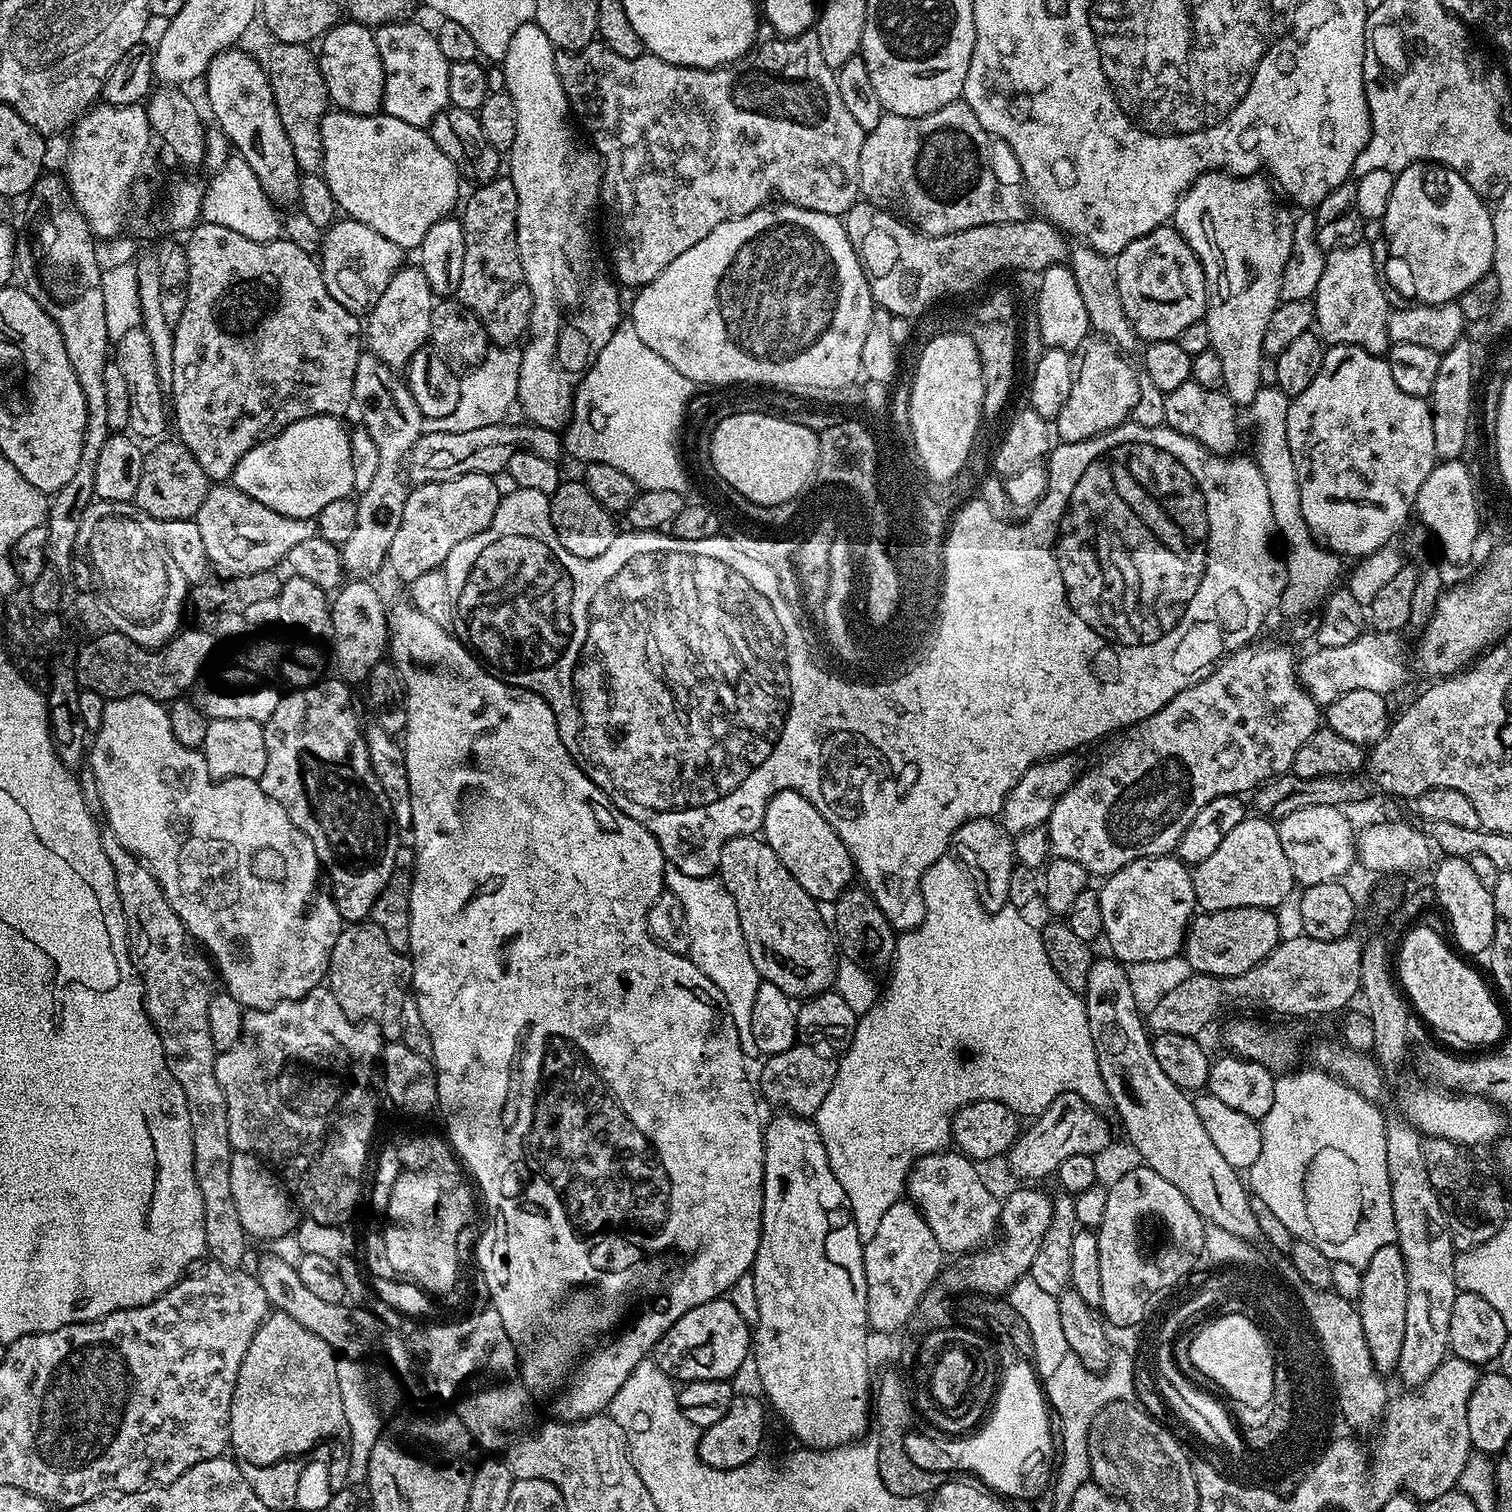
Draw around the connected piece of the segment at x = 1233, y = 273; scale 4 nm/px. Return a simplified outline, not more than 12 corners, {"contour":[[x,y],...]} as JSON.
{"contour":[[1204,172],[1174,227],[1208,279],[1223,391],[1250,406],[1294,216]]}

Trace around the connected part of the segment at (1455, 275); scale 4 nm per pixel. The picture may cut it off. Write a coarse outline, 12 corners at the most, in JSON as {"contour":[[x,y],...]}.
{"contour":[[1411,164],[1383,212],[1419,303],[1492,270],[1489,205],[1459,172]]}

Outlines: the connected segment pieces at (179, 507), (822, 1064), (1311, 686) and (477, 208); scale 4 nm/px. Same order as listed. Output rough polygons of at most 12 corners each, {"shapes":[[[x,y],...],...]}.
{"shapes":[[[179,439],[144,453],[135,505],[161,522],[190,520],[208,475]],[[797,1042],[764,1060],[758,1092],[815,1117],[837,1061]],[[1365,630],[1347,646],[1313,647],[1298,664],[1315,704],[1350,690],[1403,686],[1394,632]],[[507,175],[465,199],[456,296],[512,346],[532,320]]]}

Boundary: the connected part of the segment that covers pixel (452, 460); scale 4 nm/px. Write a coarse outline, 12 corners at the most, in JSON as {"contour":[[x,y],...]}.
{"contour":[[527,422],[425,431],[408,454],[416,486],[495,477],[521,449],[546,462],[561,433]]}

